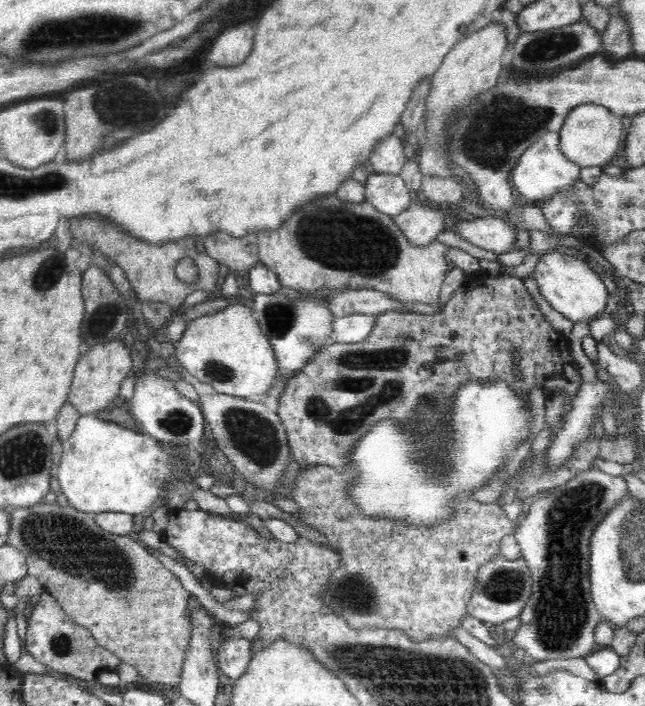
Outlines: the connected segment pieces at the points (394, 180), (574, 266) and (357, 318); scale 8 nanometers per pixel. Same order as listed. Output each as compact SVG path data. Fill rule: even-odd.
M374 173L365 182L365 200L394 217L411 205L411 191L400 175Z
M558 252L544 253L532 275L534 275L542 297L572 322L597 319L600 312L606 310L609 295L602 278L590 265L578 258Z
M362 313L350 314L339 318L332 318L332 333L327 342L338 344L354 344L364 342L376 324L376 315Z

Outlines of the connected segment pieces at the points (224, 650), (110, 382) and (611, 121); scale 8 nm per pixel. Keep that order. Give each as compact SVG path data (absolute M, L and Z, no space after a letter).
M252 636L250 639L232 637L218 645L218 666L228 678L240 678L247 672L253 657Z
M119 338L95 344L92 348L84 351L75 366L67 402L72 403L74 408L78 409L80 416L95 415L100 410L106 409L112 404L112 400L119 395L122 380L130 374L130 370L132 370L130 349Z
M588 104L576 106L576 109L568 114L558 133L560 133L562 154L581 168L586 168L588 166L602 167L609 164L609 161L616 156L616 152L625 138L626 129L621 117L612 114L604 106Z

